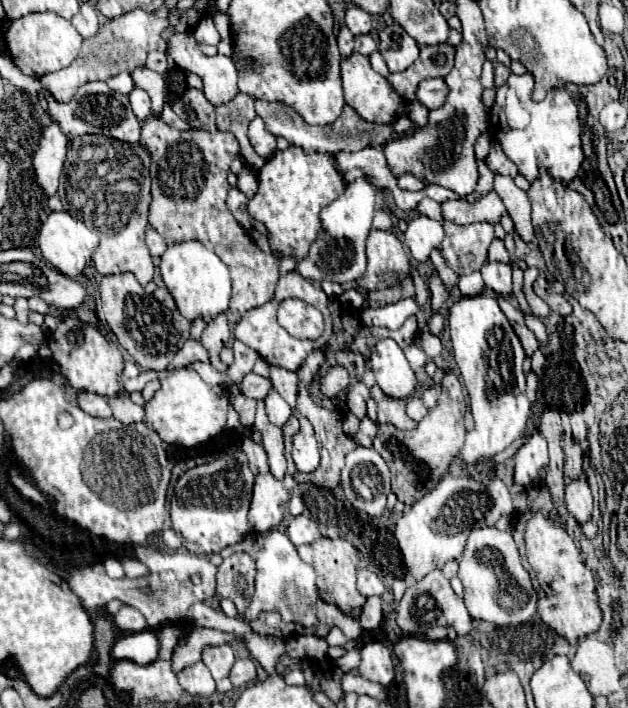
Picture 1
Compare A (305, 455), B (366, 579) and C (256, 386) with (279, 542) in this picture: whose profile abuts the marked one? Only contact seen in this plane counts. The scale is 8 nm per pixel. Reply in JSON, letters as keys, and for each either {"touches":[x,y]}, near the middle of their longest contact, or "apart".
{"A":"apart","B":"apart","C":"apart"}

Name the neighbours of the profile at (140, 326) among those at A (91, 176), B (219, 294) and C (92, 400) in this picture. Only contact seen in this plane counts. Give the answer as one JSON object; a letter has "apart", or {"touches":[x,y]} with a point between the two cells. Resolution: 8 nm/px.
{"A":{"touches":[124,272]},"B":{"touches":[183,315]},"C":"apart"}

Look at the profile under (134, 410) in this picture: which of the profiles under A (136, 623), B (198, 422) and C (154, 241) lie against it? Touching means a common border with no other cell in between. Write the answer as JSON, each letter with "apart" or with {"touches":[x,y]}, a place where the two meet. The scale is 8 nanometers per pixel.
{"A":"apart","B":{"touches":[144,413]},"C":"apart"}

